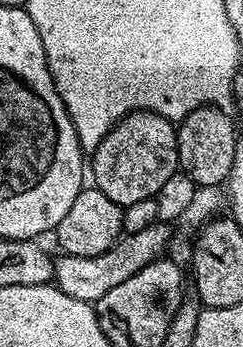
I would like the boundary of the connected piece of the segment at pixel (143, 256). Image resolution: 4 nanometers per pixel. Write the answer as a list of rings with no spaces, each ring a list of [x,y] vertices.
[[[158,220],[152,227],[144,227],[144,231],[123,233],[111,249],[95,257],[59,256],[60,259],[54,261],[53,284],[64,291],[64,295],[72,295],[72,299],[96,303],[108,295],[112,287],[124,283],[124,279],[132,279],[136,271],[144,271],[148,263],[163,260],[167,256],[166,248],[170,245],[170,229],[167,222]]]

